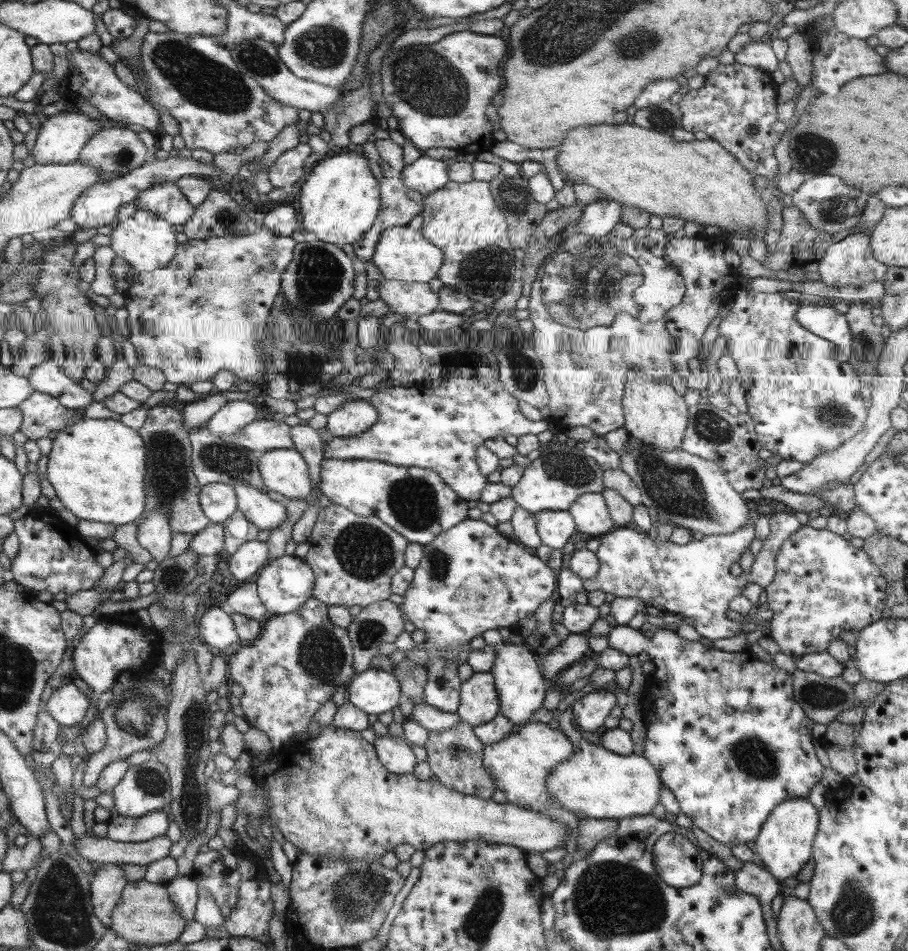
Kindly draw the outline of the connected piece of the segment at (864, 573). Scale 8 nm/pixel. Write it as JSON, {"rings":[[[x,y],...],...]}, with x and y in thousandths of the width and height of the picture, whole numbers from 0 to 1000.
{"rings":[[[884,552],[879,555],[868,567],[862,568],[860,575],[857,576],[857,580],[852,587],[854,604],[851,610],[839,618],[844,625],[844,633],[847,641],[851,644],[851,649],[848,652],[848,658],[846,660],[846,669],[858,680],[858,687],[869,689],[869,691],[887,690],[891,688],[902,688],[902,686],[910,685],[911,679],[915,673],[924,672],[924,665],[937,664],[939,667],[946,665],[946,662],[957,658],[966,652],[971,651],[971,641],[975,634],[975,620],[976,610],[971,607],[971,603],[967,597],[964,597],[961,590],[958,586],[950,580],[948,576],[939,576],[933,568],[928,568],[923,560],[917,562],[909,554],[906,556],[898,556],[891,552]]]}

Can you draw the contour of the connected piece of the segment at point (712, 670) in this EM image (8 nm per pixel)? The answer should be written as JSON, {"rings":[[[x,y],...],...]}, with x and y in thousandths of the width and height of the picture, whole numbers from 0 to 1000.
{"rings":[[[678,657],[671,661],[669,668],[670,680],[674,683],[685,686],[689,690],[705,690],[708,686],[721,701],[721,707],[714,713],[710,733],[706,738],[706,748],[710,756],[711,770],[708,789],[705,794],[710,796],[721,810],[725,810],[725,817],[730,828],[736,829],[743,841],[746,841],[750,856],[754,856],[765,871],[770,871],[783,879],[785,883],[797,886],[798,890],[820,889],[824,883],[830,883],[838,873],[838,869],[844,864],[848,854],[861,844],[865,840],[873,838],[889,839],[891,829],[904,820],[904,803],[898,797],[898,791],[893,787],[893,757],[891,757],[884,746],[874,736],[873,711],[858,705],[851,700],[851,696],[843,698],[836,696],[827,685],[820,682],[816,686],[794,686],[786,680],[776,682],[768,675],[758,675],[746,669],[741,659],[733,662],[722,662],[717,671],[710,671],[703,662],[692,658]]]}

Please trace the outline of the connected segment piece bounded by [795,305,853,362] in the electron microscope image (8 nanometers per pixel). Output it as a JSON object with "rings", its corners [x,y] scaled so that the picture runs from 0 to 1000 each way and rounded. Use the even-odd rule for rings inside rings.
{"rings":[[[882,321],[877,326],[876,334],[884,345],[898,350],[898,353],[915,359],[920,366],[919,376],[932,381],[939,362],[939,353],[928,331],[920,328],[914,322]]]}

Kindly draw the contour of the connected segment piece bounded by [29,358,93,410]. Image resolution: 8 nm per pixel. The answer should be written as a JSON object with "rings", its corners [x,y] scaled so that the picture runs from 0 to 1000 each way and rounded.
{"rings":[[[55,376],[41,384],[41,391],[32,397],[35,407],[41,412],[48,412],[64,419],[69,427],[83,431],[98,427],[102,423],[102,416],[87,402],[73,394],[72,389],[64,381]]]}

